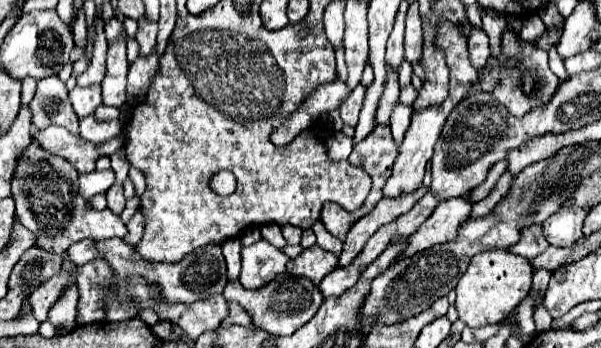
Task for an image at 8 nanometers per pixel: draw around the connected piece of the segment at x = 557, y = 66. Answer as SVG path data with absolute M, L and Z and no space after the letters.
M558 45L550 47L550 51L548 51L548 55L550 55L550 69L554 71L554 75L558 75L558 79L566 79L568 73L566 73L566 69L564 69L564 63L562 63L556 47L558 47Z

